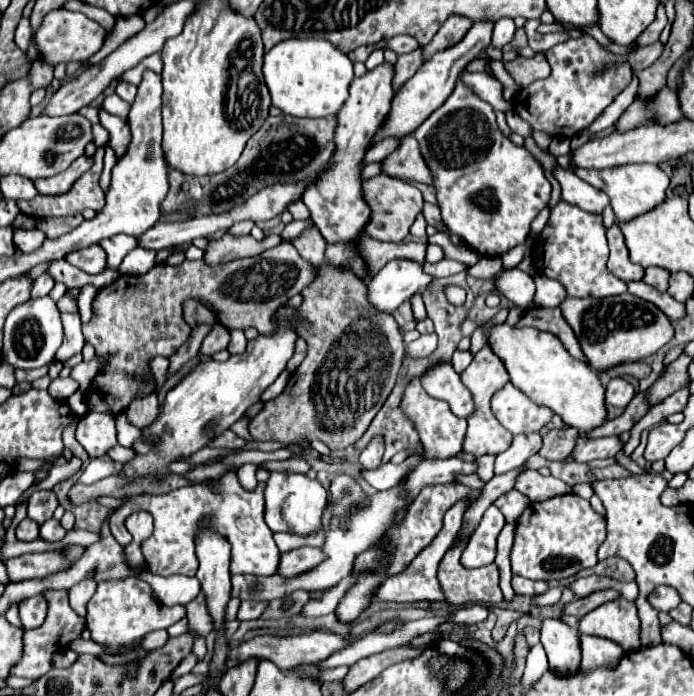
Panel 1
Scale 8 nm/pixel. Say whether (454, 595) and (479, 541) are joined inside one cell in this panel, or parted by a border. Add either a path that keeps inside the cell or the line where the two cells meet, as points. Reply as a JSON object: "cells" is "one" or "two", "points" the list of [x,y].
{"cells":"two","points":[[467,542],[466,548],[463,550],[463,553],[461,554],[461,564],[464,567],[466,567],[466,569],[485,567],[491,565],[494,562]]}

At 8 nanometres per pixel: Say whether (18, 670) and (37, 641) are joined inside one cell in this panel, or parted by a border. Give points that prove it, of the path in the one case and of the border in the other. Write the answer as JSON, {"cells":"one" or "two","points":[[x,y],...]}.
{"cells":"one","points":[[32,649]]}

